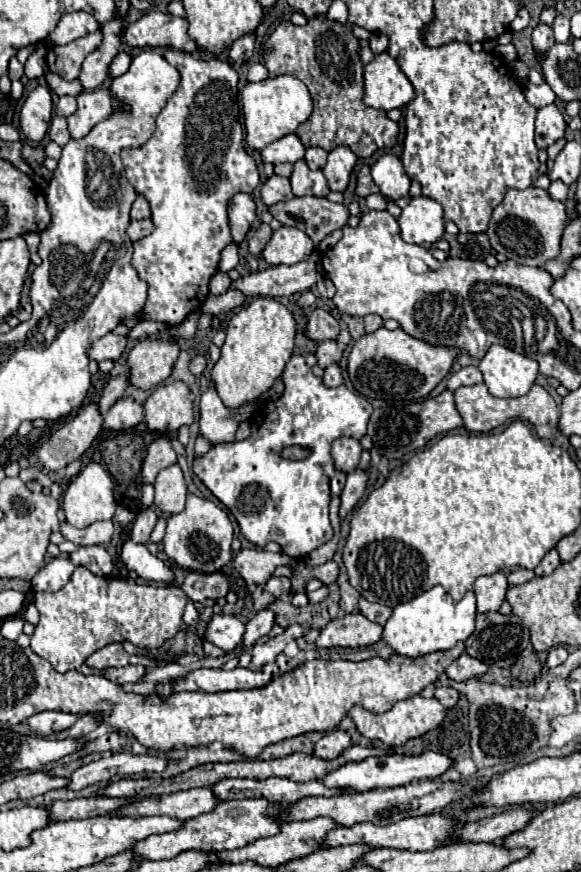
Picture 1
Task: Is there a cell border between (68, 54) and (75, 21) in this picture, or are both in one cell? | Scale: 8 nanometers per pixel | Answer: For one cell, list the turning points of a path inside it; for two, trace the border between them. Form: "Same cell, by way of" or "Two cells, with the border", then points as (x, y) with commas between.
Two cells, with the border (48, 45), (68, 44), (68, 42), (72, 42), (72, 40), (83, 38), (84, 36), (92, 34), (92, 32), (96, 32), (96, 30), (100, 29)

